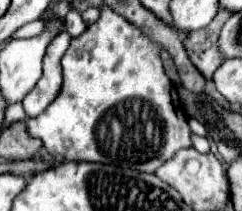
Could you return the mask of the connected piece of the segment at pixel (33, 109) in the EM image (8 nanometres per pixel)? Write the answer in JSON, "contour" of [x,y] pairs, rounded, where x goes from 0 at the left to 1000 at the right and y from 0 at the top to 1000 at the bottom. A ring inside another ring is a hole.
{"contour":[[[256,142],[198,218],[190,265],[182,265],[182,341],[165,360],[165,379],[149,389],[149,408],[107,445],[107,464],[91,474],[91,502],[107,521],[107,540],[157,550],[165,531],[190,521],[190,502],[231,464],[231,445],[248,436],[248,398],[256,398],[256,322],[248,322],[248,275],[273,246],[289,209],[289,161],[273,142]]]}

